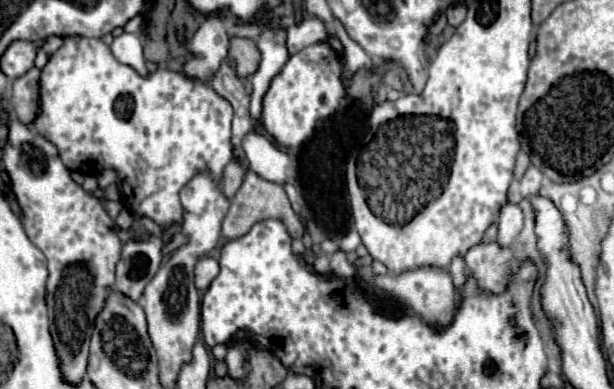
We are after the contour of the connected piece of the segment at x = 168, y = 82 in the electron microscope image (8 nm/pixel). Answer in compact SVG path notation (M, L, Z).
M71 35L63 39L63 45L49 57L41 71L41 113L33 121L33 129L47 137L59 147L59 155L67 169L79 171L83 175L99 175L103 169L121 171L125 181L125 171L149 171L147 179L157 179L159 185L137 189L129 185L123 189L123 205L133 215L151 217L159 225L179 223L183 209L179 203L181 187L197 173L209 171L221 177L223 167L231 161L231 117L233 109L229 101L219 97L209 85L193 81L181 73L169 69L159 69L149 77L139 77L129 65L119 63L111 49L101 39L89 39L81 35Z

